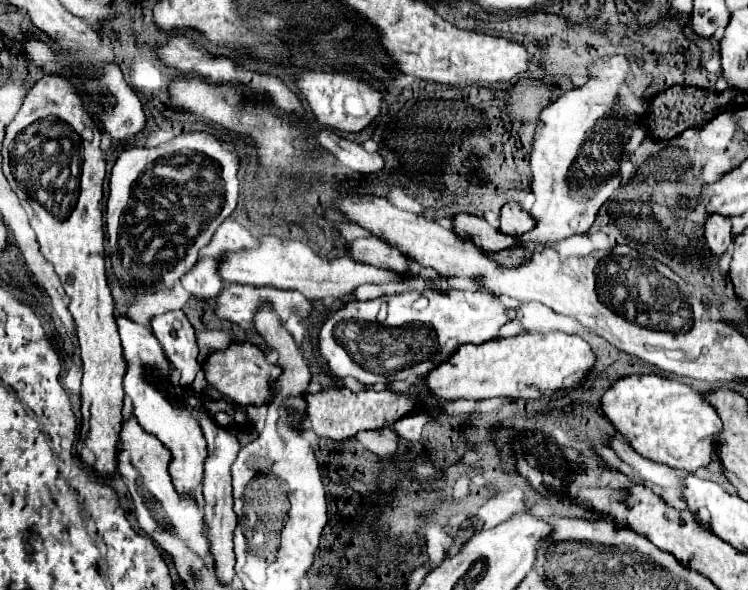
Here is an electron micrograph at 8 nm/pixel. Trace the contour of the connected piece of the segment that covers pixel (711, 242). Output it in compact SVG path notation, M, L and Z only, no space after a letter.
M708 216L704 236L708 248L712 250L712 258L720 258L732 242L732 222L726 216Z

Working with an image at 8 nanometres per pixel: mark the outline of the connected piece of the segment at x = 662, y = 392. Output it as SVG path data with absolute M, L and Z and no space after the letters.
M634 374L614 382L602 398L602 412L638 454L684 472L708 466L722 434L716 408L700 392L658 374Z

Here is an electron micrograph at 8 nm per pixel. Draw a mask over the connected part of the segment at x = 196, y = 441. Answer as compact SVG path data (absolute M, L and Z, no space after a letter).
M124 316L118 318L120 338L124 346L124 358L128 364L126 376L124 376L124 392L130 396L134 406L134 416L138 418L140 426L158 436L162 444L172 452L170 462L170 476L178 492L194 492L194 488L202 482L204 476L204 462L206 462L206 440L202 436L198 420L192 416L190 408L184 404L184 400L162 388L164 382L170 382L172 376L172 364L168 362L160 342L152 334L150 328L140 326Z

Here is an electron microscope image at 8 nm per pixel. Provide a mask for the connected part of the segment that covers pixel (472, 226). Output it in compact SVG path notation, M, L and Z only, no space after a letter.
M472 214L454 216L454 230L456 234L472 240L476 246L490 250L490 252L500 252L504 248L516 248L516 244L520 244L516 236L504 236L500 230L490 226L484 218L472 216Z

